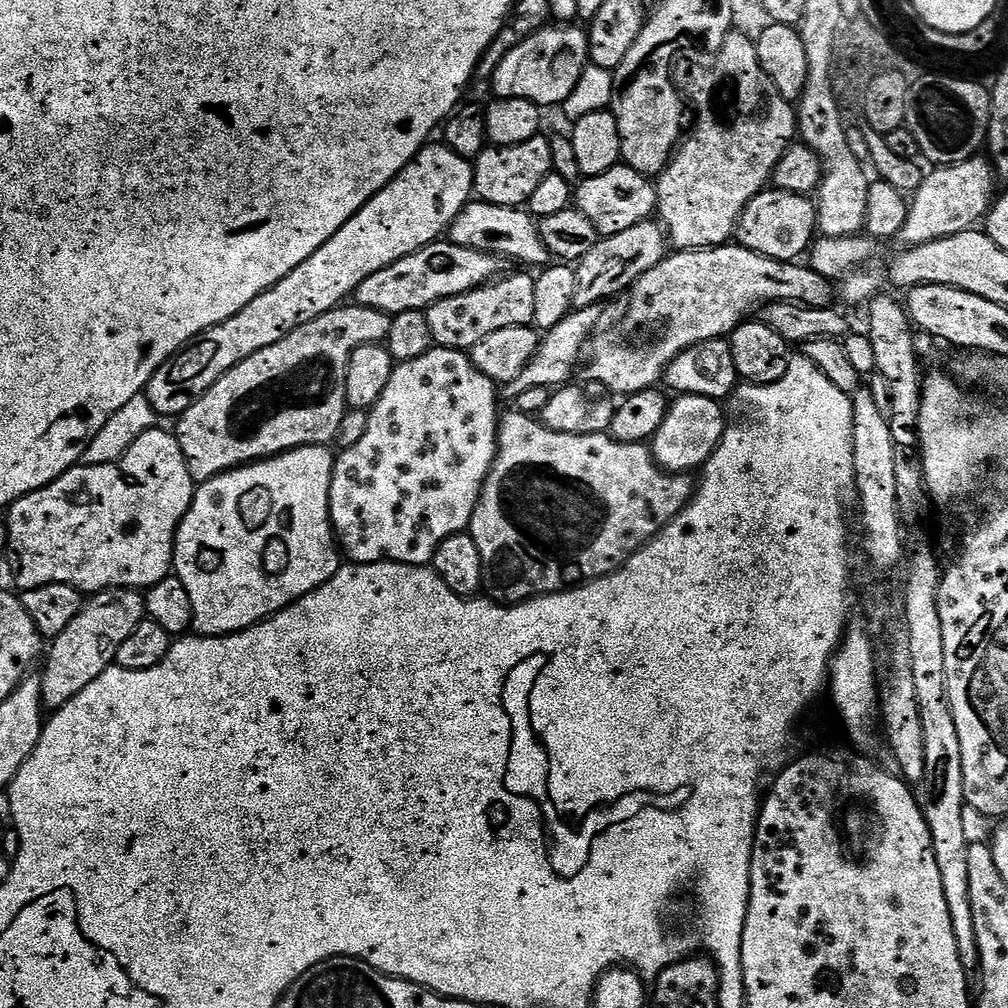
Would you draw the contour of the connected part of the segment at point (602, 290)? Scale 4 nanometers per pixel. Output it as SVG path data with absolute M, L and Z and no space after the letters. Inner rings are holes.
M644 220L638 226L630 226L630 230L622 230L622 234L601 238L594 250L590 250L590 254L583 256L575 265L573 309L592 308L600 303L603 305L627 292L633 282L642 278L642 274L646 274L646 270L654 270L654 266L664 260L664 244L666 248L666 233L659 223L652 220Z

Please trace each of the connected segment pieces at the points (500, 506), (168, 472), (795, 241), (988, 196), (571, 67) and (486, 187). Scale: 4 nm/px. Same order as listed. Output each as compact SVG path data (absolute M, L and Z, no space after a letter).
M519 410L505 411L500 417L500 433L496 443L496 461L492 464L490 474L484 483L482 494L478 498L478 506L472 515L470 534L482 554L484 563L484 584L487 595L501 604L519 604L521 600L531 600L537 594L563 592L581 581L597 580L599 576L609 576L622 567L638 549L657 536L660 529L679 516L688 505L694 491L693 481L688 481L684 474L671 476L668 470L662 470L652 458L651 447L647 443L627 444L618 442L608 432L587 432L586 434L562 434L558 430L550 430L544 423L538 422L535 415Z
M163 427L152 428L118 462L113 464L103 464L102 466L90 466L81 463L79 466L70 469L54 482L50 482L44 488L34 490L22 498L18 498L7 509L6 523L8 526L8 546L7 551L12 552L12 568L16 571L15 587L20 590L37 588L38 586L50 586L51 584L65 584L71 588L76 588L81 594L95 594L105 592L107 588L135 588L137 590L147 590L153 588L162 578L166 578L174 568L172 555L176 549L176 531L180 528L182 518L187 514L188 508L192 505L194 495L194 481L190 470L186 466L186 458L182 454L182 446L178 446L175 435L171 431L163 432Z
M773 187L771 190L758 193L748 203L736 224L734 240L746 250L754 250L754 254L796 262L803 257L800 256L803 252L805 255L809 251L817 228L816 205L808 196L783 192L780 188Z
M977 154L957 164L933 167L931 171L925 175L924 181L911 197L906 224L900 231L899 239L905 240L903 243L908 246L950 238L959 232L975 229L992 207L992 187L998 183L998 177L991 159Z
M545 26L532 36L525 36L523 40L513 43L512 49L505 51L498 62L498 70L490 78L490 84L496 91L495 95L499 99L522 98L541 106L547 104L563 105L566 98L570 98L570 90L578 86L578 78L582 78L582 70L587 68L590 61L588 59L588 34L583 27L576 26L556 26L552 28Z
M541 134L514 146L489 146L476 157L472 169L472 186L475 195L494 206L518 208L527 205L530 194L553 171L549 137Z

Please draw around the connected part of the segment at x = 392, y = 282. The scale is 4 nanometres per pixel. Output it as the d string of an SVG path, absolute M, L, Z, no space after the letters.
M451 242L445 245L445 248L440 248L439 243L428 244L422 250L386 266L386 270L370 274L370 278L358 286L354 294L355 303L389 314L426 310L442 298L480 288L501 275L501 257Z

